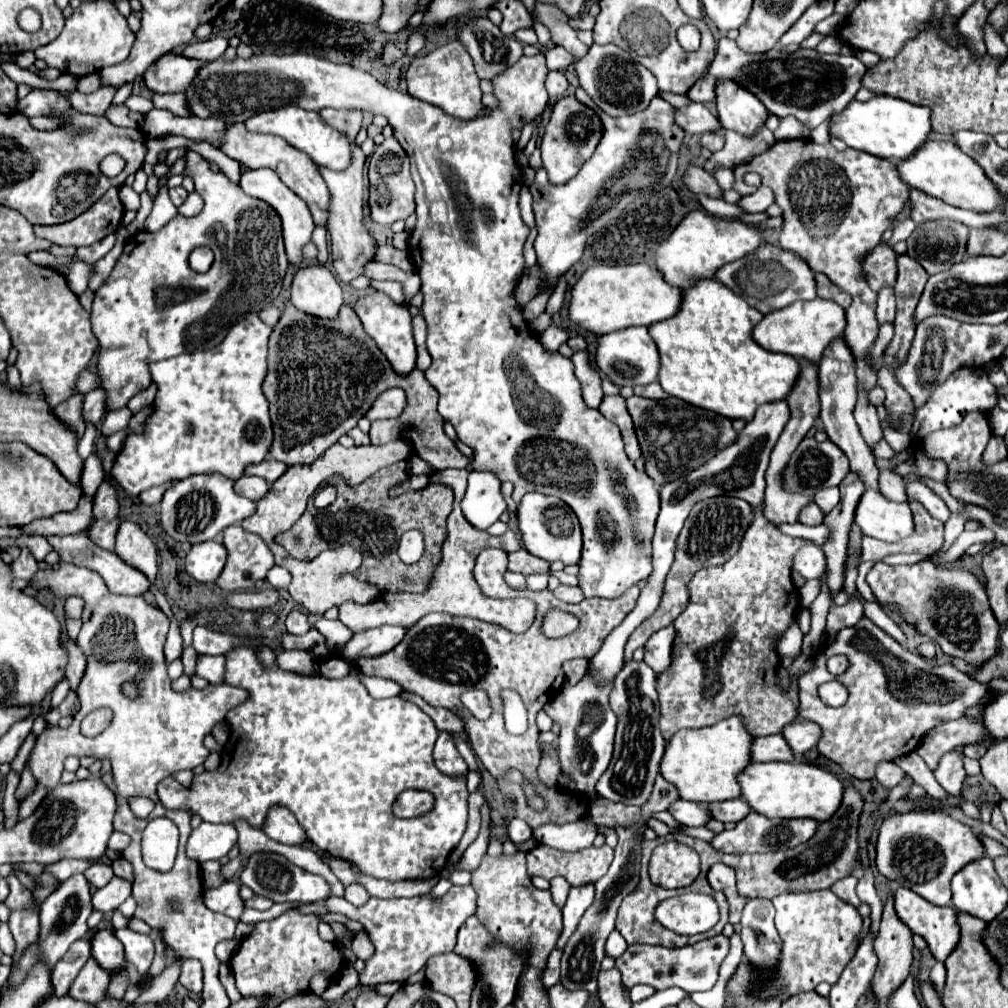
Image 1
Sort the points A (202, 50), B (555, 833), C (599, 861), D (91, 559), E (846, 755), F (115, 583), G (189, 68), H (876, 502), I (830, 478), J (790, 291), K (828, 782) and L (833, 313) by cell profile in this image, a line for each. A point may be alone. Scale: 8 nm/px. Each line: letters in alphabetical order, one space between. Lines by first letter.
A
B
C
D F
E
G
H
I
J
K
L

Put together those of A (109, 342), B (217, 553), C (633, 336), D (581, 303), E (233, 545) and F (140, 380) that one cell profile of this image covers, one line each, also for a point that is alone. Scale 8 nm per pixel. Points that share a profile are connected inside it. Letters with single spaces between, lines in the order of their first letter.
A F
B
C
D
E

